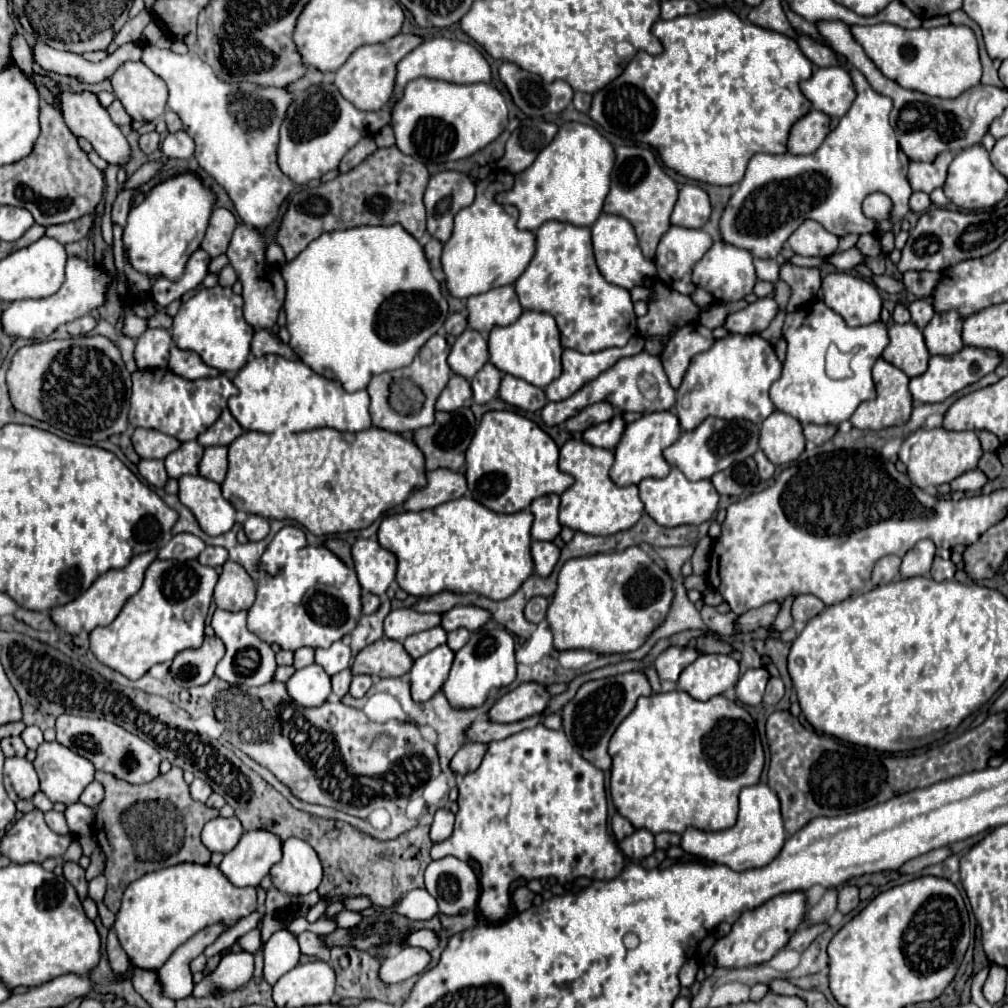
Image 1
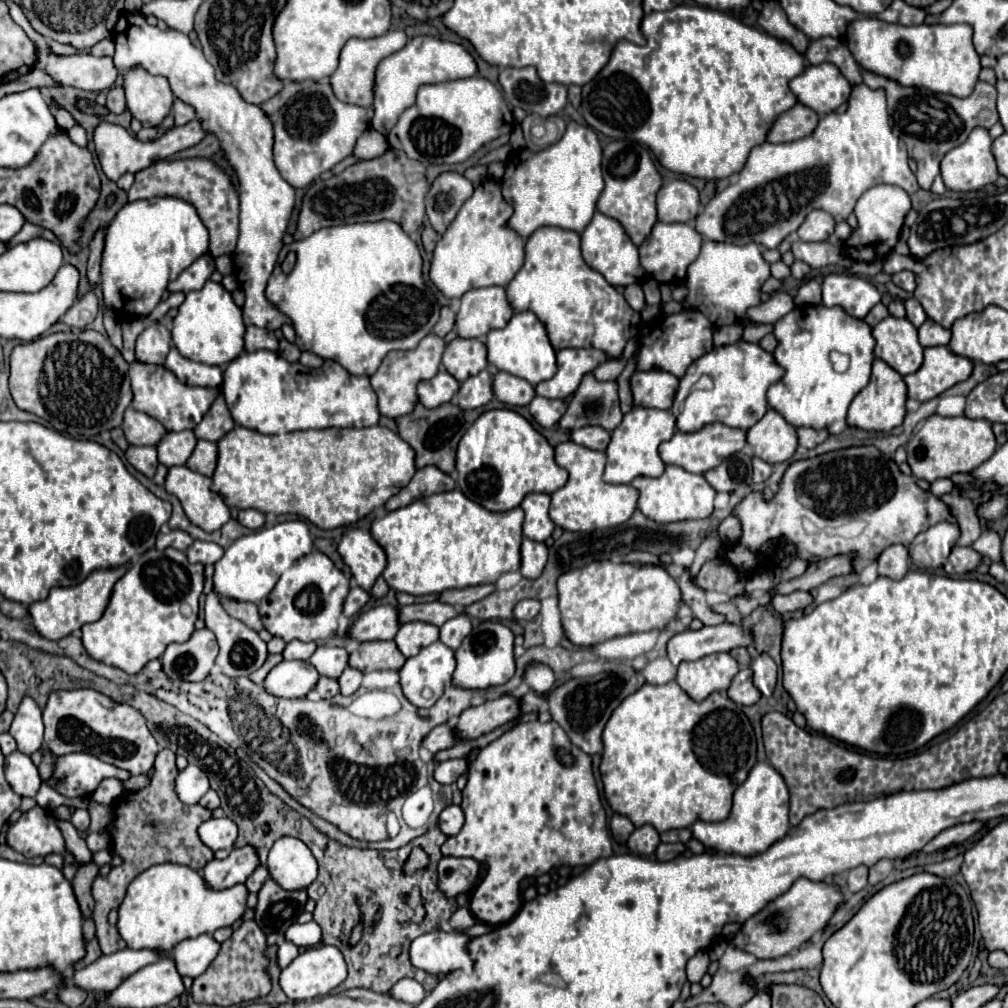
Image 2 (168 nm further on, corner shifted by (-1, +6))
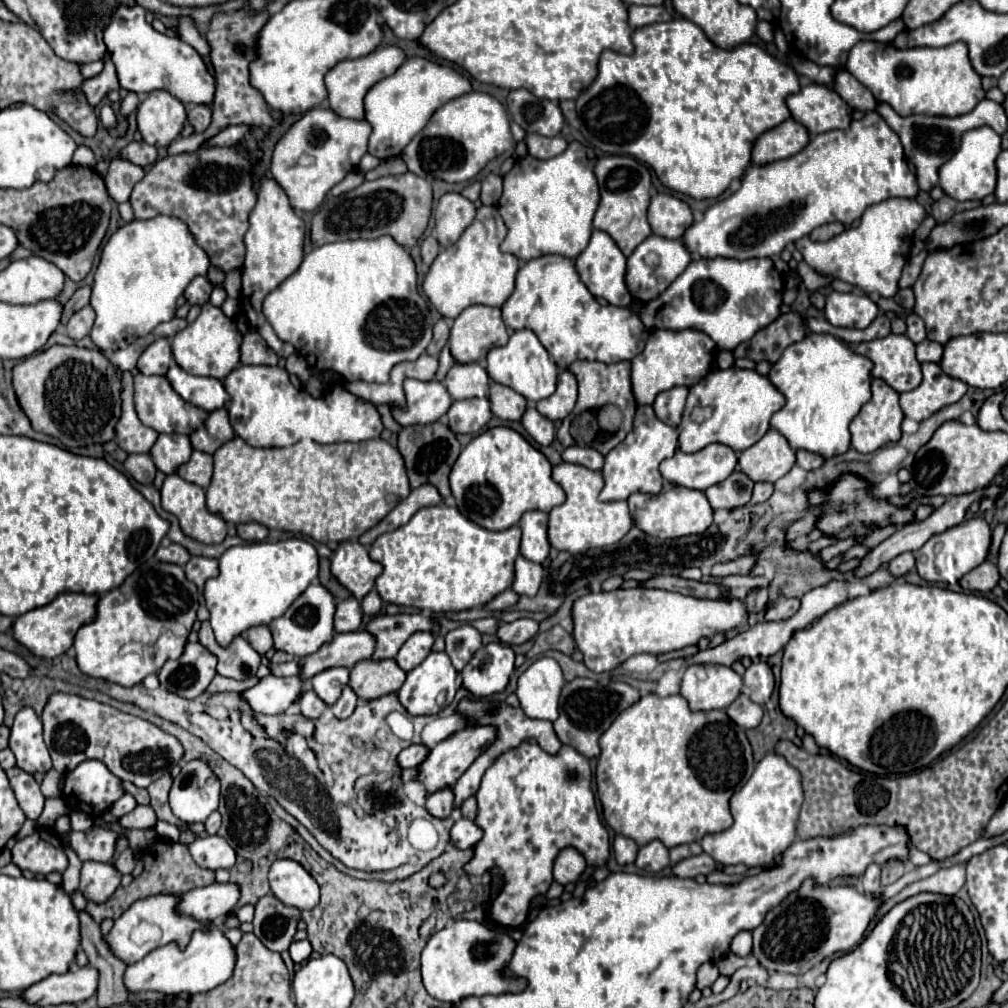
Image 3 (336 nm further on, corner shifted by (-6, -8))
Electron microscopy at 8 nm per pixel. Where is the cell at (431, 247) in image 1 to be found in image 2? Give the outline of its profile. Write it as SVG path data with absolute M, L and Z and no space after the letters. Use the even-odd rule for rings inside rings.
M426 226L426 228L422 230L422 244L424 244L424 250L426 250L428 254L432 254L438 238L440 238L440 236L438 236L438 232L436 232L432 226Z

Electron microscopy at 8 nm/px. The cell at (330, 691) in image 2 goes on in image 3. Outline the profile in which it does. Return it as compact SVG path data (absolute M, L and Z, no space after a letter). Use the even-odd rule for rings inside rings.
M307 686L305 690L303 690L303 694L301 694L301 698L297 700L297 704L299 704L299 708L301 708L301 712L303 712L303 716L307 716L307 718L319 718L329 706L325 706L325 702L321 702L321 698L317 698L317 694L315 694L315 690L311 688L311 686Z

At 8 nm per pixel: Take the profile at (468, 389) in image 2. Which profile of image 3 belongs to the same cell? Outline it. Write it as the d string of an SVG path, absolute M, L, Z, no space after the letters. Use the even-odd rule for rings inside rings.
M487 398L457 400L447 412L451 430L459 434L477 434L491 420L491 416L491 404Z

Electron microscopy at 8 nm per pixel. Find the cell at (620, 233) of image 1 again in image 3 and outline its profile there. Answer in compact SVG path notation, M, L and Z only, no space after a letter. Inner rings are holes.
M593 230L589 244L577 256L575 266L577 266L581 280L585 282L585 286L589 288L589 292L593 296L605 298L613 306L629 306L629 302L633 300L633 296L629 294L629 288L625 286L627 258L625 258L625 254L621 254L621 250L617 250L617 244L613 242L613 238L609 238L609 234L605 234L603 230Z

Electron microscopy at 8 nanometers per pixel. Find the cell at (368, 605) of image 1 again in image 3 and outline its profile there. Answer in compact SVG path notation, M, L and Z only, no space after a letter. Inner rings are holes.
M355 598L341 600L335 612L335 632L355 632L361 626L361 604Z

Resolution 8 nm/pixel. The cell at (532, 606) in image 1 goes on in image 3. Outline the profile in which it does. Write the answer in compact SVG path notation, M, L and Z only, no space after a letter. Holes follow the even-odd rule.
M519 618L509 624L501 624L497 636L503 644L523 644L539 632L539 622L533 618Z

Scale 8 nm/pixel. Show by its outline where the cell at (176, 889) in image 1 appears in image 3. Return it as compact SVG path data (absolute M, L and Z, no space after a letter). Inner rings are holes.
M157 894L157 896L149 896L149 898L141 898L141 900L133 902L133 906L129 910L125 910L121 914L121 918L115 920L115 926L105 936L105 940L111 946L113 954L117 958L121 958L125 964L133 964L133 962L141 960L145 954L149 954L153 948L167 946L169 942L177 942L177 946L181 946L181 950L185 950L185 946L189 944L189 938L193 936L193 930L199 930L199 928L207 926L209 922L199 922L195 918L179 914L177 912L179 900L181 898L175 896L175 894ZM147 924L149 926L157 926L161 930L161 938L159 940L143 940L143 928Z

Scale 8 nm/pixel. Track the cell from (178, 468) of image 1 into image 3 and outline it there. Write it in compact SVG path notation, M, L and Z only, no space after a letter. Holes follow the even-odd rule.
M159 434L149 456L163 474L175 474L177 466L189 462L193 454L189 436L183 434Z

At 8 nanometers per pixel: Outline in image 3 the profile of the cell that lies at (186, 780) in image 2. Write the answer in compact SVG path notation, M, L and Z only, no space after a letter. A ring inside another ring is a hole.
M191 760L187 764L181 766L181 774L173 780L173 788L169 792L169 804L173 814L187 822L205 822L207 816L217 810L219 804L219 780L215 778L215 774L211 772L211 768L203 762L203 760Z

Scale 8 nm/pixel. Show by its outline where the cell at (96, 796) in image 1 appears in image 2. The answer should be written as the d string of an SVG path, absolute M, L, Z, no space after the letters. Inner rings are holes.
M108 778L92 794L92 800L96 800L98 804L104 804L104 806L114 806L122 798L122 794L124 794L122 782L118 778Z

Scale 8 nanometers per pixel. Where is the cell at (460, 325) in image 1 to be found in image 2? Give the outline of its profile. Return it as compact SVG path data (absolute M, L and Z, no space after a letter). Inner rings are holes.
M444 306L444 308L440 310L440 320L438 320L438 324L432 328L432 332L434 332L436 336L444 338L444 336L454 328L454 324L456 324L456 314L454 314L448 306Z

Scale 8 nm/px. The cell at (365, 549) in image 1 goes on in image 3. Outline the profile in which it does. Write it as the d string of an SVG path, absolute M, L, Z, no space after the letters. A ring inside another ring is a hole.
M341 542L331 558L331 574L357 598L363 600L381 574L381 564L369 558L359 542Z

